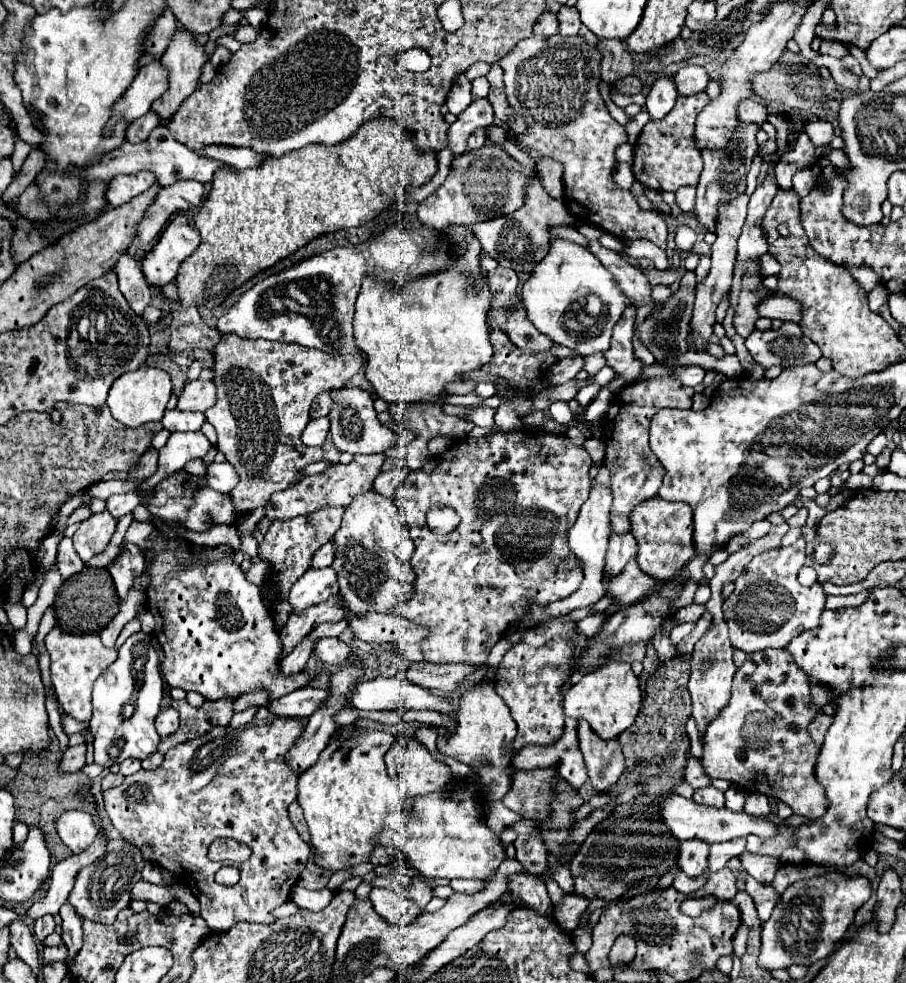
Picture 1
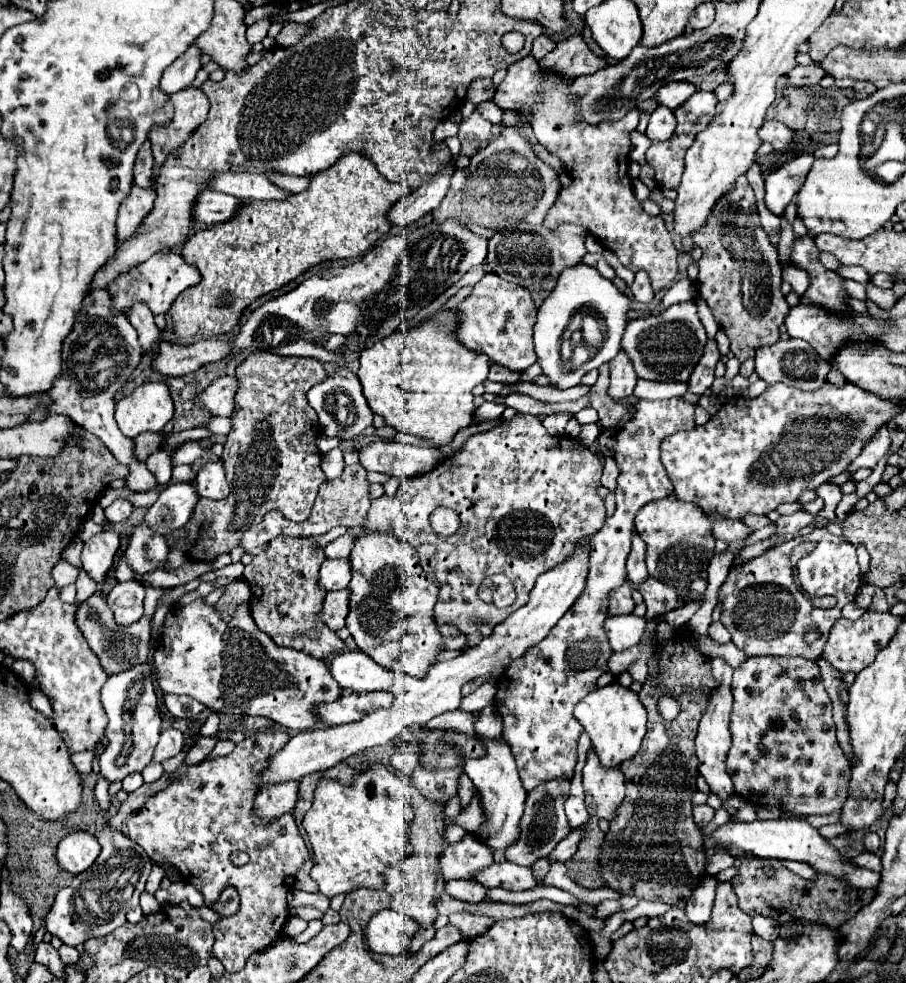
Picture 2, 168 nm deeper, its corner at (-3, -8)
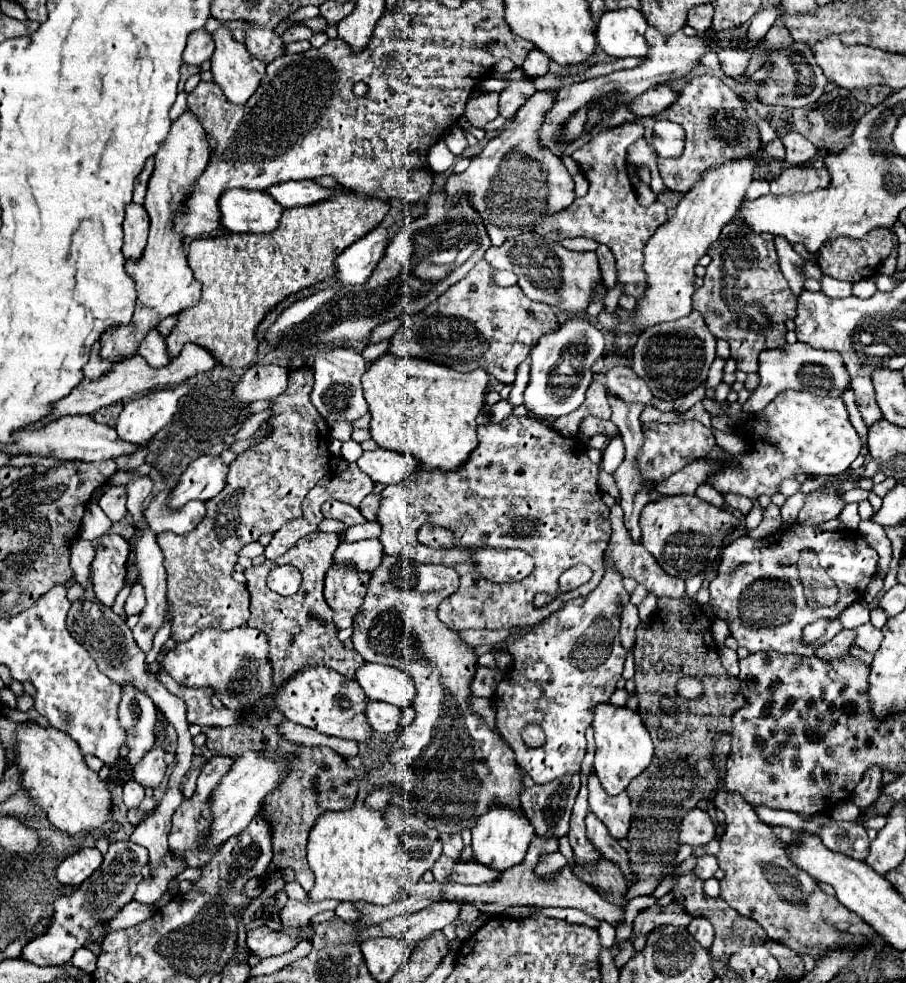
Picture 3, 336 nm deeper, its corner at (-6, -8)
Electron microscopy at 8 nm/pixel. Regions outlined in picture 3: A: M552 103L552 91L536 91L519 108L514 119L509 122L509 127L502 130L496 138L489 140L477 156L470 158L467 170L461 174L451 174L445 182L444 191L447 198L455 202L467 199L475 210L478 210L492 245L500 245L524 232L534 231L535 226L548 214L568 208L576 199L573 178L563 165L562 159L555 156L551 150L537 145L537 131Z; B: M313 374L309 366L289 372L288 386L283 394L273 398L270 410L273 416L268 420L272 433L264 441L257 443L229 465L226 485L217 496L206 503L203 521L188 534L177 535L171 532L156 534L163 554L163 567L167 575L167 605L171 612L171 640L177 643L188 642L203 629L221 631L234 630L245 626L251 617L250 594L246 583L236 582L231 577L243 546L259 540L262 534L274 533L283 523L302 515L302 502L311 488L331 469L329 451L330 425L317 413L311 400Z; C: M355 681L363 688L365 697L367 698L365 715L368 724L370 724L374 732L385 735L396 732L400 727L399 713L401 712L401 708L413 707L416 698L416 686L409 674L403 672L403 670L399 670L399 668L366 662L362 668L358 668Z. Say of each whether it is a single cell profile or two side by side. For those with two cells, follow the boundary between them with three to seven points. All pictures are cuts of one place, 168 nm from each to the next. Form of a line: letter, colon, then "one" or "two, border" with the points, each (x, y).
A: one
B: one
C: two, border (367, 701), (385, 701), (400, 709)

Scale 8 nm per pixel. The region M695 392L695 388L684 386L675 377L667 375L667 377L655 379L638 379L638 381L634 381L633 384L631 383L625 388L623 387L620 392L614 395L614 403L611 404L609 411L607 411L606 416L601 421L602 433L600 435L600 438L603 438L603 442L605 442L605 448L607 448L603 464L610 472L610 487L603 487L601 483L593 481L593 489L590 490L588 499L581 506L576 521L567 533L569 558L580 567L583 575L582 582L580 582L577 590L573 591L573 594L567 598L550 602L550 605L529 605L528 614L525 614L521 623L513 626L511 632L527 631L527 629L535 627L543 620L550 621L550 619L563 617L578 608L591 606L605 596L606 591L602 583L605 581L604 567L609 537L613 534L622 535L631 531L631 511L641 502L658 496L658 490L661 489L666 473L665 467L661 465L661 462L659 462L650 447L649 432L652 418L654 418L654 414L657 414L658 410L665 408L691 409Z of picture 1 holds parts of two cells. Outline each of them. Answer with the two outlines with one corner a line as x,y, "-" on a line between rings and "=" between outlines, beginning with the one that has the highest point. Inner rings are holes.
667,375
655,379
638,379
614,395
614,403
601,421
600,435
607,448
603,464
610,472
613,496
609,512
610,535
630,532
631,511
641,502
658,496
658,490
661,489
666,470
651,450
649,441
654,414
665,408
691,409
695,392
695,388
684,386
675,377
=
593,481
593,489
590,490
589,497
581,506
576,521
567,533
569,558
580,567
583,575
580,586
569,597
550,602
550,605
529,605
528,614
525,614
521,623
513,626
511,632
527,631
527,629
535,627
543,620
550,621
550,619
563,617
578,608
591,606
605,596
606,591
602,583
605,581
604,567
611,532
609,512
612,503
613,496
610,487
603,487
601,483

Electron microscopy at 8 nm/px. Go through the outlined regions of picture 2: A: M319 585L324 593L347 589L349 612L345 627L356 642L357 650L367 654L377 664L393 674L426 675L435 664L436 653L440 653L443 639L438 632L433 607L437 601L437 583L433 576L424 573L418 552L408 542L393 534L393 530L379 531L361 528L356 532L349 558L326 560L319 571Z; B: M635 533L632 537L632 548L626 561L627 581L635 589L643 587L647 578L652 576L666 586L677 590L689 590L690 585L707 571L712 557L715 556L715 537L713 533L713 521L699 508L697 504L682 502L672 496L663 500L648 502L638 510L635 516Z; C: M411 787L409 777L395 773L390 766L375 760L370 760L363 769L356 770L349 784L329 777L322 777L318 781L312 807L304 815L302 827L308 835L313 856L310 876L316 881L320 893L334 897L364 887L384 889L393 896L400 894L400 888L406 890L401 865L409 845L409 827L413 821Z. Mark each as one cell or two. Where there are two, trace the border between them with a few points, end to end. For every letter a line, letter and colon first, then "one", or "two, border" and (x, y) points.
A: two, border (349, 558), (348, 565), (351, 578), (347, 583), (347, 588)
B: two, border (635, 533), (645, 545), (644, 562), (649, 575)
C: one

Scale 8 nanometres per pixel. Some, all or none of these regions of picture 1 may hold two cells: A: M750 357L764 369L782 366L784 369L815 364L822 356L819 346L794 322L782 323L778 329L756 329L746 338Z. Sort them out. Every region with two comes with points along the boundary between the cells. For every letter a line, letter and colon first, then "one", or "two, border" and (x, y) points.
A: one

